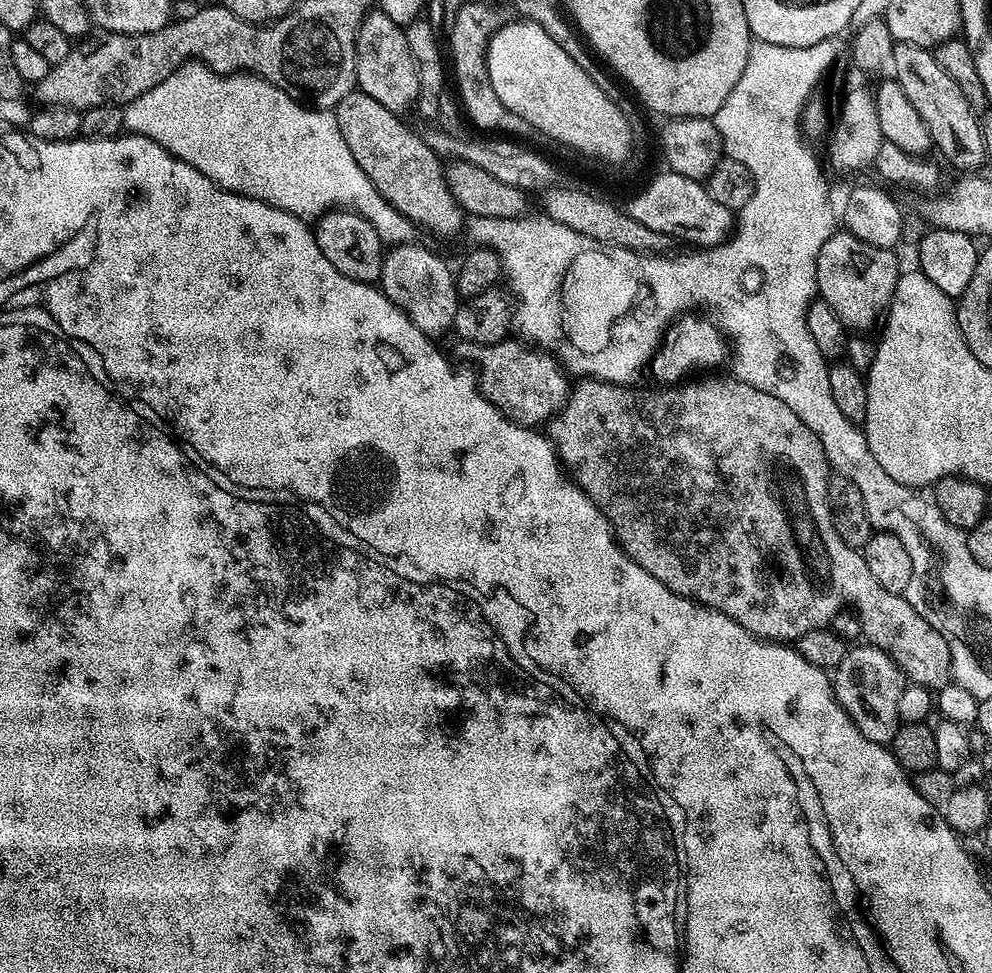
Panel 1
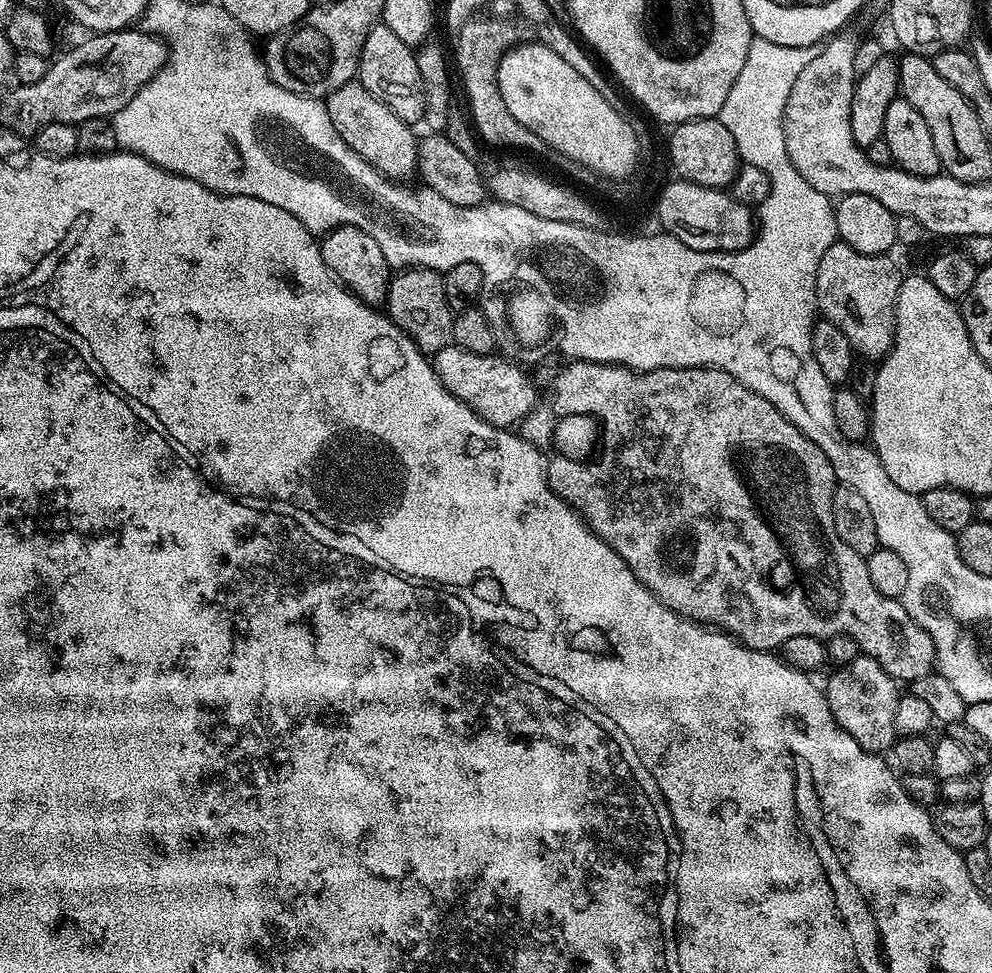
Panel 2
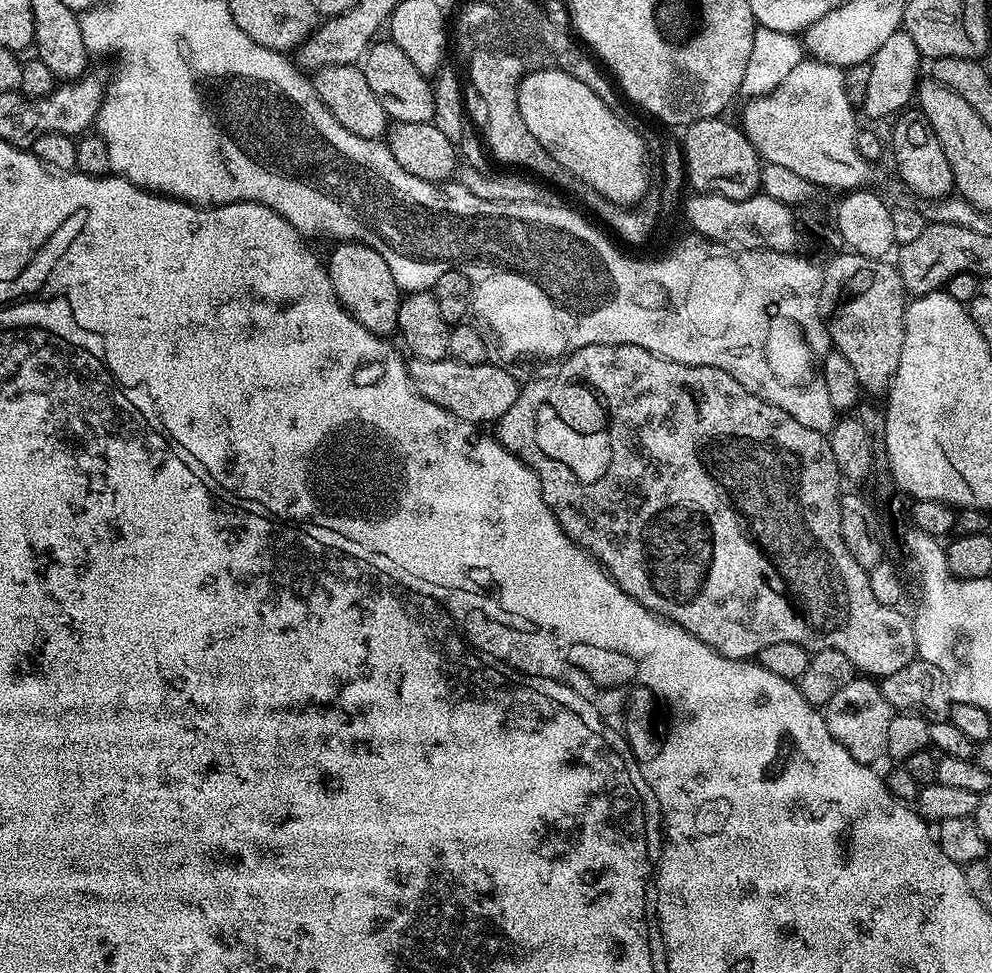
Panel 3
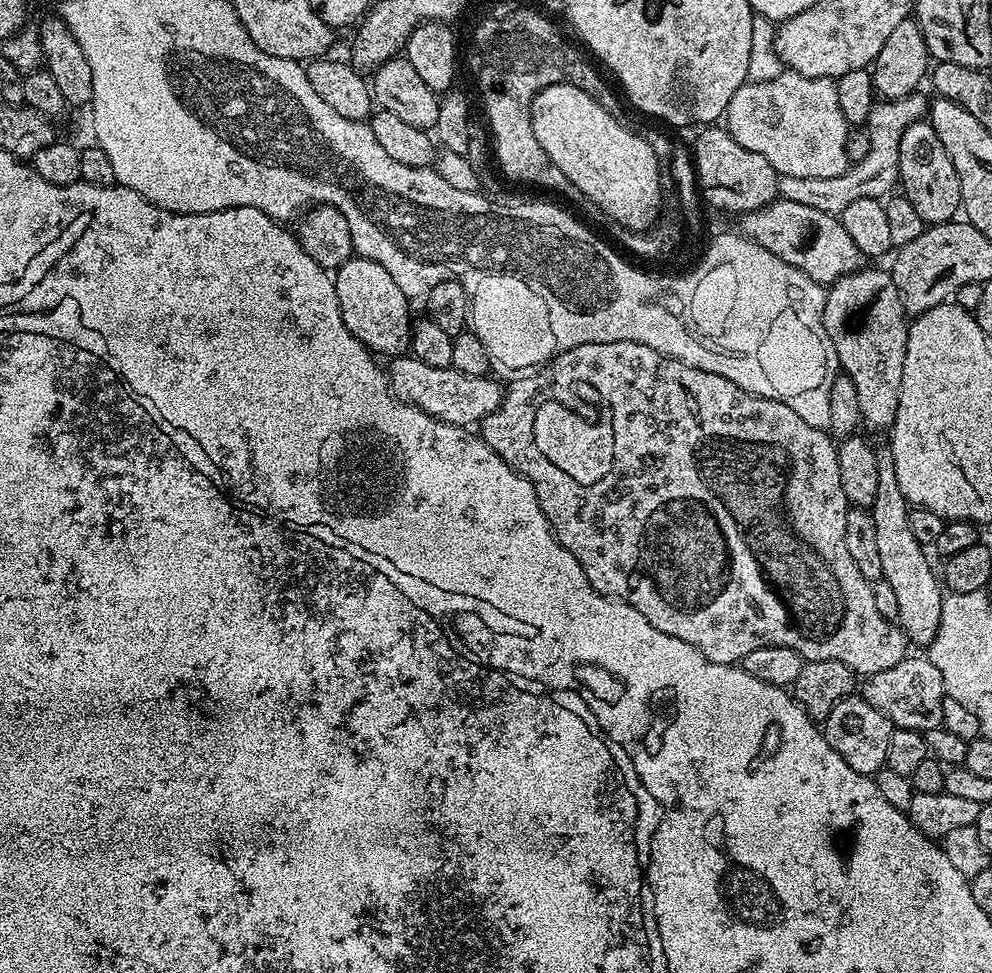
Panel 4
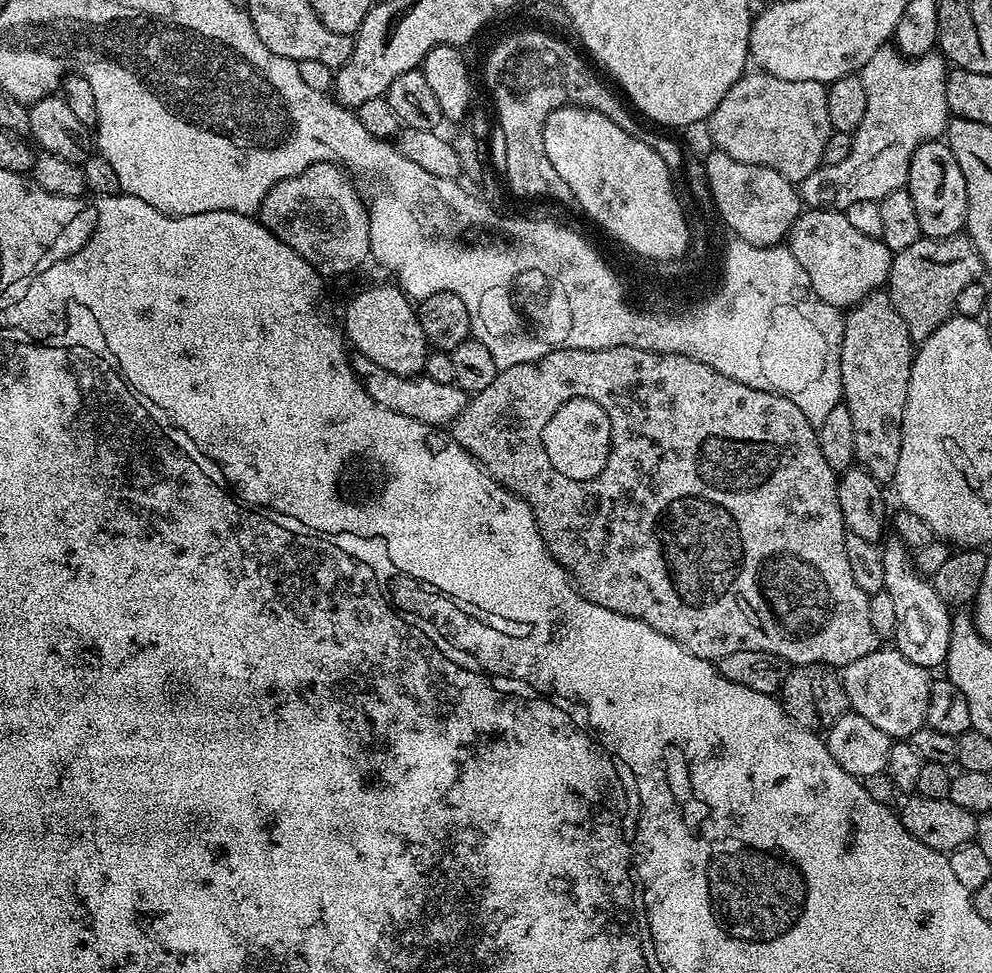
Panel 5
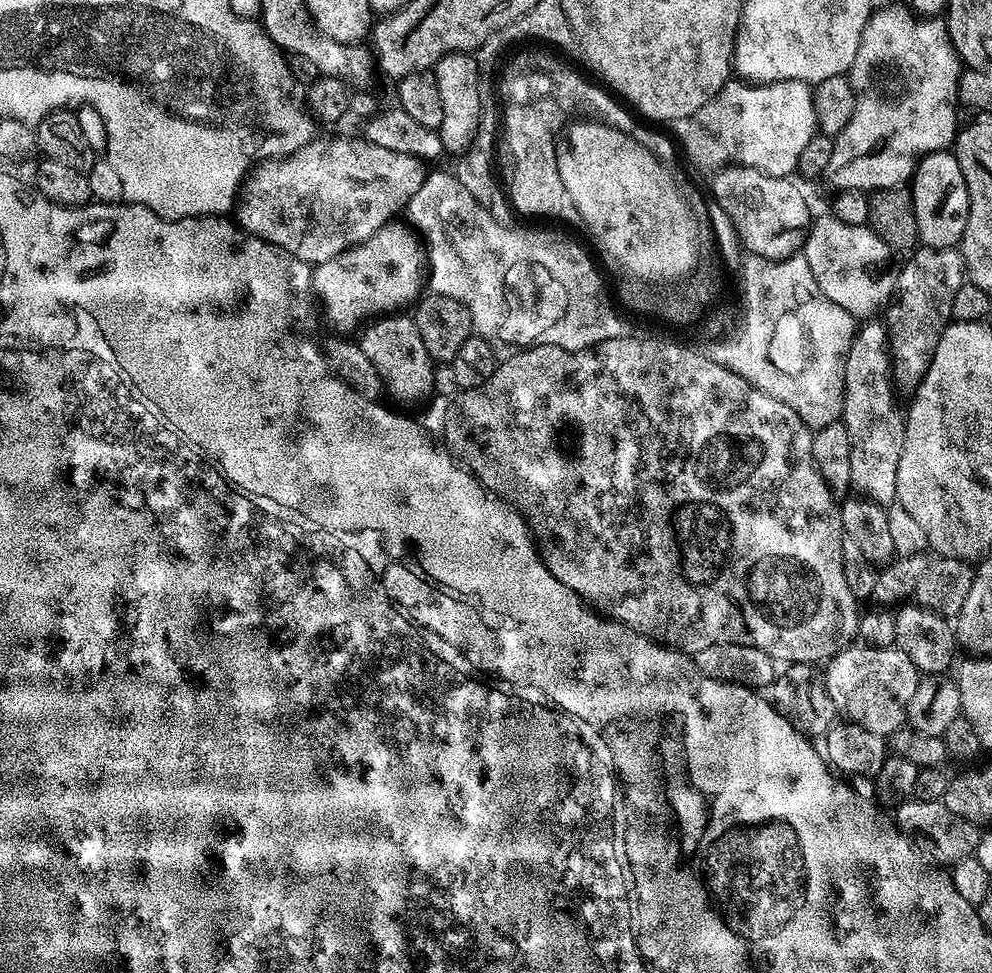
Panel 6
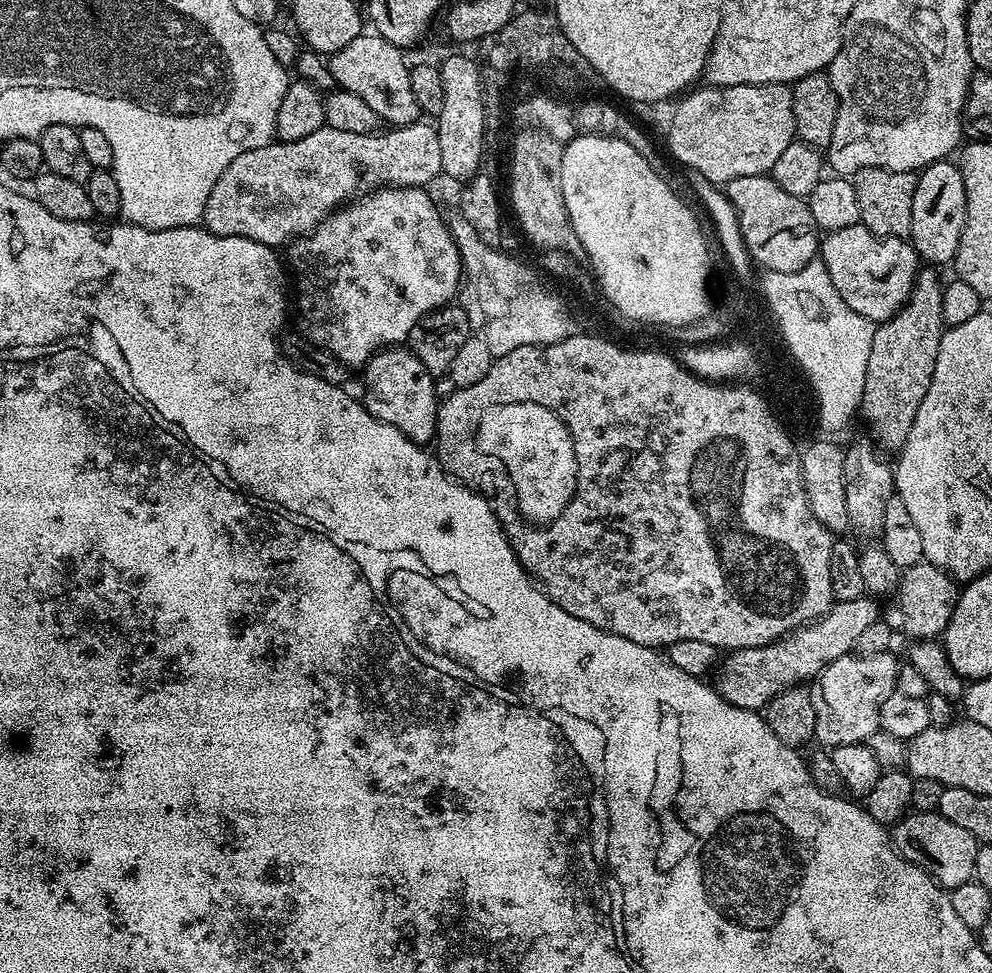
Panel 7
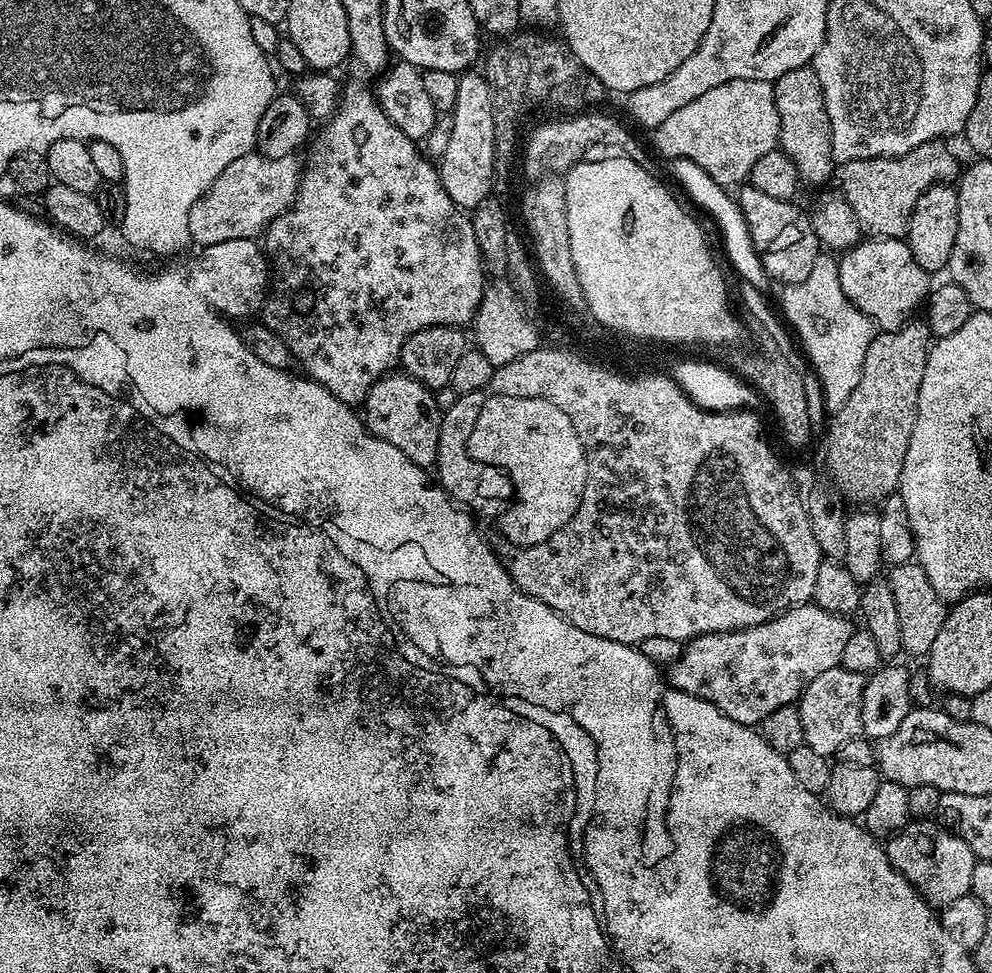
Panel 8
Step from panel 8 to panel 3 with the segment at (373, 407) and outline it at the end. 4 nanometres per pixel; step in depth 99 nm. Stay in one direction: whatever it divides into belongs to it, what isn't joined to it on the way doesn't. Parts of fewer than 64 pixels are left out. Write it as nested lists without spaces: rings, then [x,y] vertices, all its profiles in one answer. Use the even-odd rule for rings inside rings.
[[[340,242],[326,256],[328,277],[334,286],[334,294],[339,298],[341,306],[348,311],[357,322],[366,326],[368,332],[388,338],[397,331],[398,310],[402,299],[402,289],[394,282],[394,274],[390,274],[390,266],[378,250],[359,242]]]

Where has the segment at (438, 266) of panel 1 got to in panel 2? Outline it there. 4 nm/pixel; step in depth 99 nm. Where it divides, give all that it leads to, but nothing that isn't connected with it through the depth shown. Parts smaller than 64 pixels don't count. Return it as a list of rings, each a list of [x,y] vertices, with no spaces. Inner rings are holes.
[[[406,268],[389,279],[386,315],[412,339],[420,352],[431,354],[452,343],[454,313],[450,302],[446,302],[444,277],[432,268]]]

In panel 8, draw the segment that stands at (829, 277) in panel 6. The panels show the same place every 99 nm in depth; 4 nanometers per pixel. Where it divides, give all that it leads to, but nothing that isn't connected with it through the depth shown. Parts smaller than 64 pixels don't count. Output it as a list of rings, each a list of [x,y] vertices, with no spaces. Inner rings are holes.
[[[864,238],[839,257],[842,290],[862,314],[871,318],[877,329],[885,332],[898,330],[909,323],[916,311],[928,299],[930,291],[929,273],[914,262],[910,246],[900,238]]]

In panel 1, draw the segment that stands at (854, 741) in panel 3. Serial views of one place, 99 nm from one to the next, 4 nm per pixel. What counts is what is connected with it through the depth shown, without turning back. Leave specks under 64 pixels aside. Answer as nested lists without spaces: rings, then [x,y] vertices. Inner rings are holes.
[[[864,642],[845,651],[842,662],[831,673],[830,683],[842,710],[858,726],[866,739],[875,744],[891,745],[894,734],[900,729],[898,698],[906,683],[906,677],[890,657],[882,650]]]

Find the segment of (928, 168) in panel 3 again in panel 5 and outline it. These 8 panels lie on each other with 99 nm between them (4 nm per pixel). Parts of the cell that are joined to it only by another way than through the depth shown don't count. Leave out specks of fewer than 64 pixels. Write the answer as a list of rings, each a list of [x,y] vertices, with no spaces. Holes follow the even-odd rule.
[[[943,139],[931,140],[914,150],[906,187],[910,198],[914,198],[921,237],[950,239],[965,231],[968,222],[966,178],[962,178],[962,166],[958,166],[958,158],[954,158]]]

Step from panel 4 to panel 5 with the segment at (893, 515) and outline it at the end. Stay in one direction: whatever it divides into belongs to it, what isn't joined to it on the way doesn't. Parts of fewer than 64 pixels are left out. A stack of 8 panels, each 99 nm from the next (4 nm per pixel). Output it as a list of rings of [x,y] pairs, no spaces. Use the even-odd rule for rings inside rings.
[[[899,538],[891,539],[885,539],[882,544],[882,570],[886,570],[884,586],[890,598],[894,598],[894,611],[898,617],[894,647],[910,662],[935,670],[948,658],[953,613],[938,590],[934,590],[931,579],[916,571],[914,556],[909,548]]]

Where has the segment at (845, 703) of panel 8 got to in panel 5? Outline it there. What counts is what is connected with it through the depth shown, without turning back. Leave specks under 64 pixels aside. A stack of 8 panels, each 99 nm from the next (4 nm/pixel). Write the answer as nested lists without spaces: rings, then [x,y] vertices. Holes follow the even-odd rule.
[[[877,647],[875,652],[845,664],[839,677],[846,690],[849,709],[862,714],[862,718],[867,718],[872,725],[878,726],[878,730],[882,730],[892,737],[893,741],[908,740],[914,734],[914,730],[925,727],[933,677],[930,675],[929,669],[910,662],[901,652],[896,651],[895,647]]]

